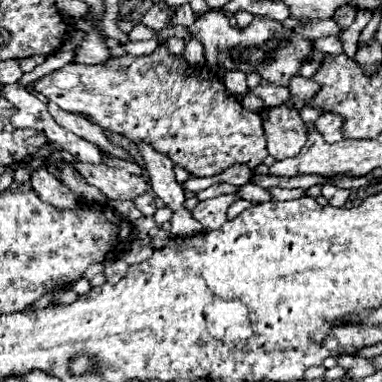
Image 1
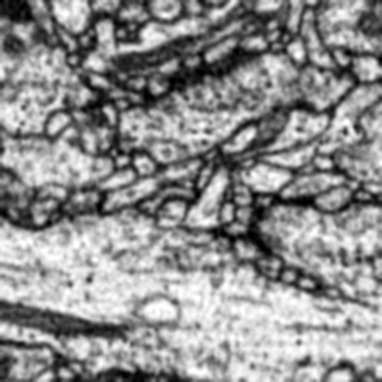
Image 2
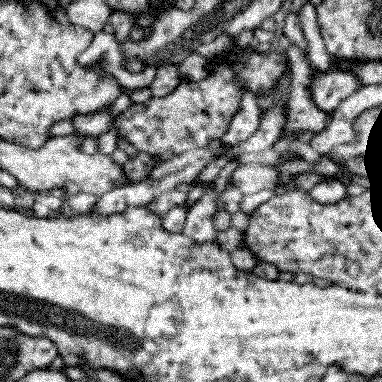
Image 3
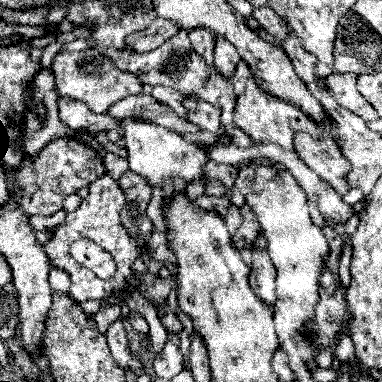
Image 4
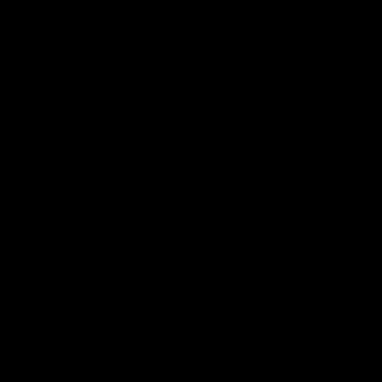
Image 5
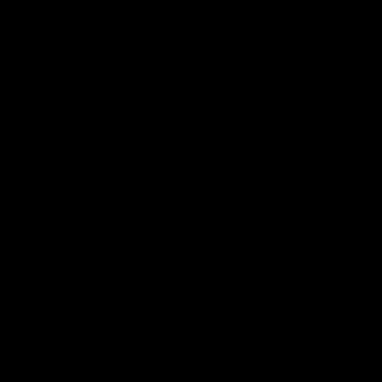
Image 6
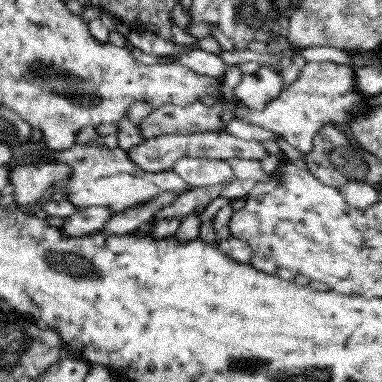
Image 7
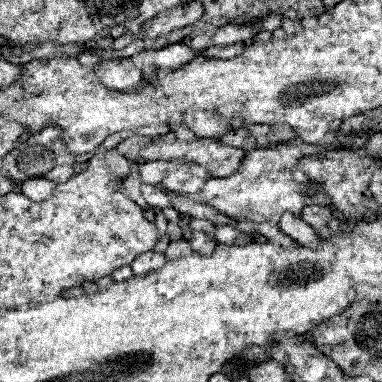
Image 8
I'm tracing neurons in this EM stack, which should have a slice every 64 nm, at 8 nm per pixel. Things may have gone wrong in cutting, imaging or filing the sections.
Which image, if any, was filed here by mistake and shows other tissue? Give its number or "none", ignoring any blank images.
4

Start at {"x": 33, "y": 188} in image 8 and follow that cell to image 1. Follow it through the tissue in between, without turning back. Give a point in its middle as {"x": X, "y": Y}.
{"x": 47, "y": 187}

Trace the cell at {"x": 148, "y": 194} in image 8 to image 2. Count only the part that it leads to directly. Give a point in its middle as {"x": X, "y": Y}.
{"x": 243, "y": 196}

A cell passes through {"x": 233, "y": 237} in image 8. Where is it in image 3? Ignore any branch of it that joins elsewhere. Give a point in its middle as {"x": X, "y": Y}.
{"x": 174, "y": 221}

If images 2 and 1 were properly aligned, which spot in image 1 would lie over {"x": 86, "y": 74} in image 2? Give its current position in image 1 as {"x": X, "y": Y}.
{"x": 289, "y": 72}

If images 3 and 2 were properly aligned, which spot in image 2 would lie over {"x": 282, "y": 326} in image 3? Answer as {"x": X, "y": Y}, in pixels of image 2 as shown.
{"x": 275, "y": 328}

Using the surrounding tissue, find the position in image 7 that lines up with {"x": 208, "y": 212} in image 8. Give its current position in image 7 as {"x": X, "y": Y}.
{"x": 180, "y": 203}

